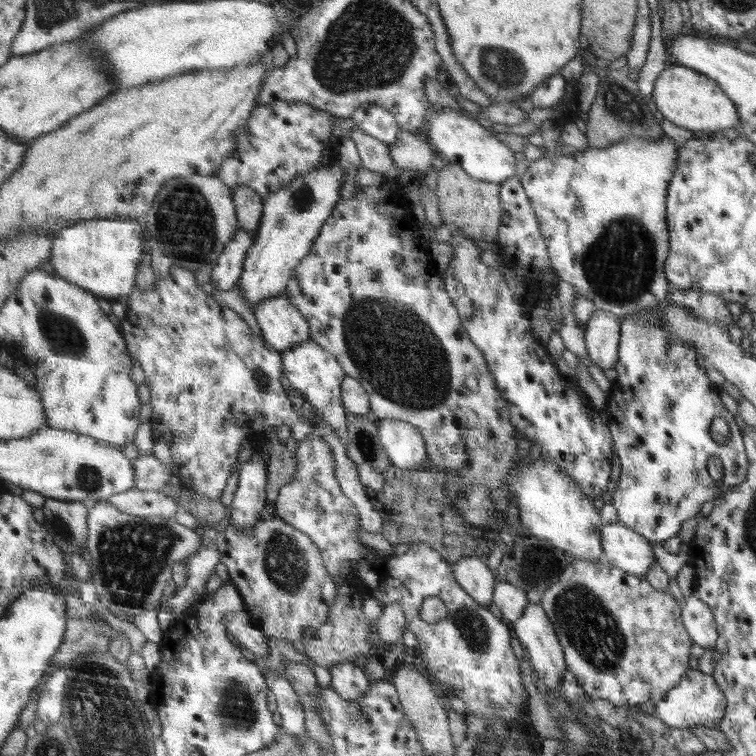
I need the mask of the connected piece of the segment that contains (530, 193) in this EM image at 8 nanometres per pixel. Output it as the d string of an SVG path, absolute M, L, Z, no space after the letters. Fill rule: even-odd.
M666 134L661 138L663 139L654 142L643 138L629 138L606 148L591 147L568 156L559 152L553 156L544 156L539 160L530 162L522 180L524 193L538 219L540 232L542 232L542 238L548 247L557 280L570 282L576 287L577 296L588 298L596 306L596 309L615 314L618 318L628 313L638 313L644 309L658 307L658 304L666 301L672 286L666 278L664 270L667 256L670 254L670 230L667 228L667 191L668 184L672 181L674 171L676 171L676 159L679 158L677 150L679 148L676 146L676 141Z

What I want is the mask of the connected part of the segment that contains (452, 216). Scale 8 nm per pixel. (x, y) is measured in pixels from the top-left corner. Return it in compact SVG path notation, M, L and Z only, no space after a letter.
M447 163L439 168L437 183L438 188L434 192L434 198L440 209L442 223L450 225L465 236L470 236L472 240L486 243L494 241L503 222L499 183L476 180L468 176L460 166Z

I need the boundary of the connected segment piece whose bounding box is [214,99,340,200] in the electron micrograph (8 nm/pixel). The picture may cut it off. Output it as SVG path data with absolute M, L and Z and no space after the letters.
M277 99L272 104L258 104L240 131L236 150L218 167L214 176L230 190L244 186L258 192L264 200L282 188L288 188L296 176L324 165L322 154L328 146L337 151L340 137L330 133L337 126L337 120L334 114L303 102Z

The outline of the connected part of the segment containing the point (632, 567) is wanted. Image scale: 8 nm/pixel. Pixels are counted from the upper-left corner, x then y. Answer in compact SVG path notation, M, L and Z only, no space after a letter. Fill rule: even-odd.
M620 522L603 525L603 560L612 566L646 577L656 563L651 541Z

